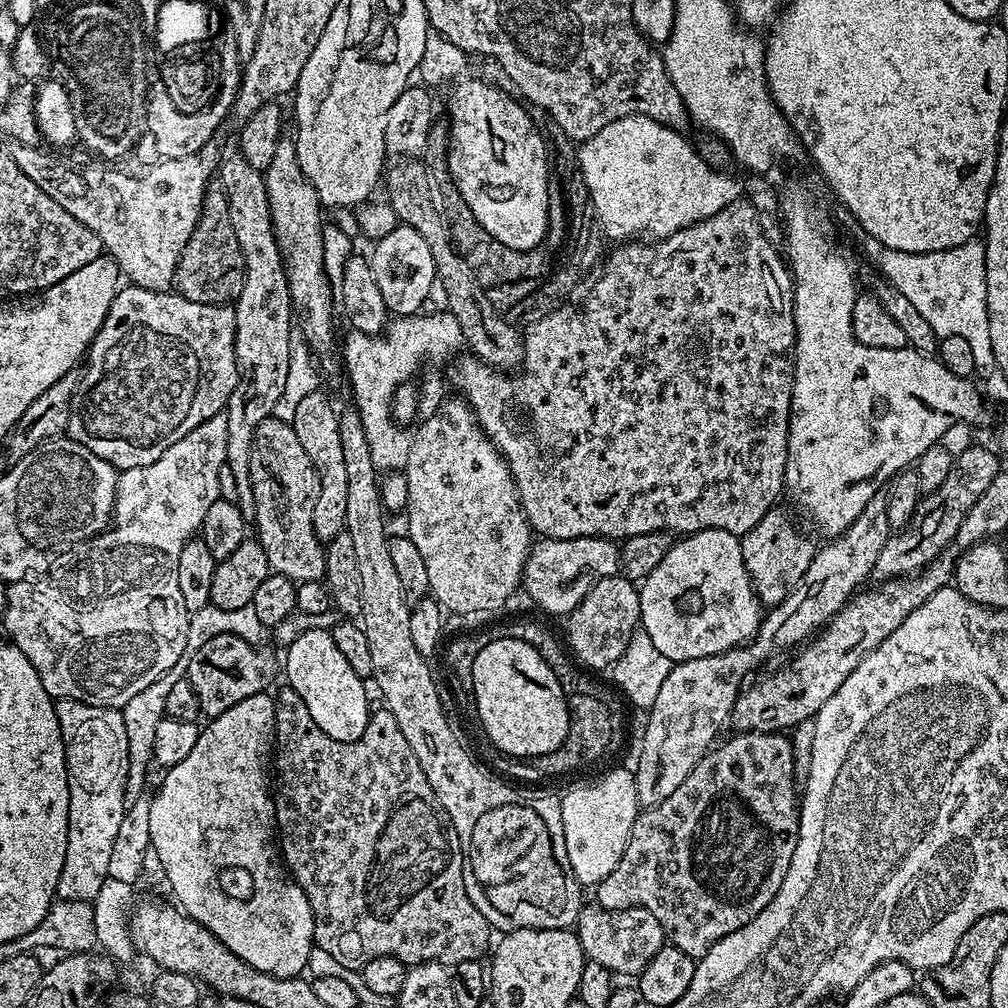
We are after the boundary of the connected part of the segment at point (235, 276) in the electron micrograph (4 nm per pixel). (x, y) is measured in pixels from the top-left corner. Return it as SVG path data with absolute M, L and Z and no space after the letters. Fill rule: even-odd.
M209 183L200 217L186 242L176 267L174 288L187 300L203 304L228 304L235 301L244 285L244 255L238 246L234 226L230 226L230 210L219 183Z

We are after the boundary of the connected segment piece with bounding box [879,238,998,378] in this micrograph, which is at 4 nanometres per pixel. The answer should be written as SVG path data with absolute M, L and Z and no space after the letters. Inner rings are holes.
M980 238L941 252L903 252L881 247L880 272L885 281L907 297L940 338L957 336L970 342L974 350L975 375L980 378L997 372L994 346L990 342L990 322L986 302L986 254Z

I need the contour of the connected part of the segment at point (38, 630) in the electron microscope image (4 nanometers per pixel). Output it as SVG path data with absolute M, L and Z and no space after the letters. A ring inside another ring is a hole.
M223 412L214 414L214 418L206 418L194 430L190 430L181 440L176 440L163 454L150 466L141 468L126 468L119 473L118 487L116 490L116 501L112 507L112 523L105 528L99 536L93 536L87 541L86 546L77 546L57 563L55 568L37 575L36 580L25 578L13 580L7 585L8 604L2 610L4 616L4 628L7 639L30 658L30 666L38 670L38 678L42 678L42 686L56 700L76 699L78 702L89 704L94 707L123 709L134 694L146 690L162 674L166 674L172 668L177 667L186 656L186 638L188 637L188 617L186 602L182 602L182 590L178 590L178 558L182 554L182 546L186 540L193 539L204 525L206 510L214 506L214 502L220 499L220 487L218 486L218 470L222 470L226 458L226 418ZM88 559L104 560L105 568L101 570L100 576L88 576Z

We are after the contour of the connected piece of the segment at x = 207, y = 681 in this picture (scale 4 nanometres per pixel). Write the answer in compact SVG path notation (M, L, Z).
M218 634L202 646L198 646L187 657L186 679L194 686L198 706L205 717L220 716L230 706L265 691L264 668L260 665L257 649L234 634Z

